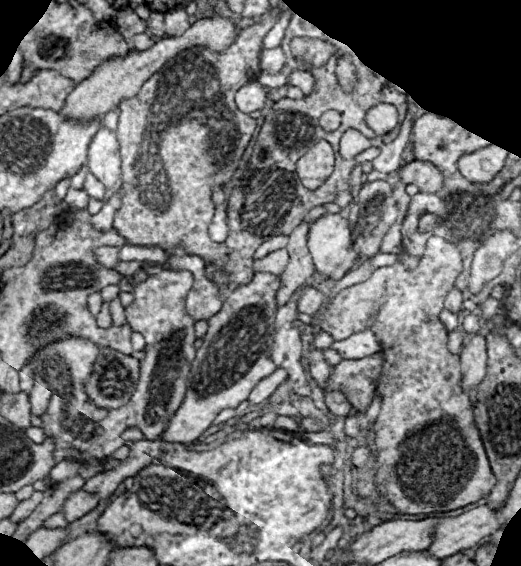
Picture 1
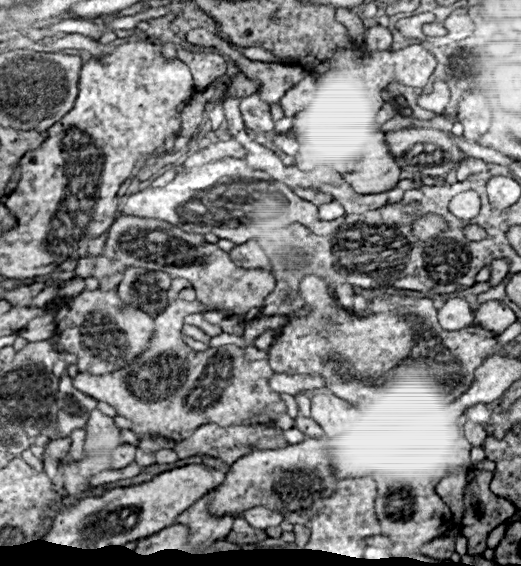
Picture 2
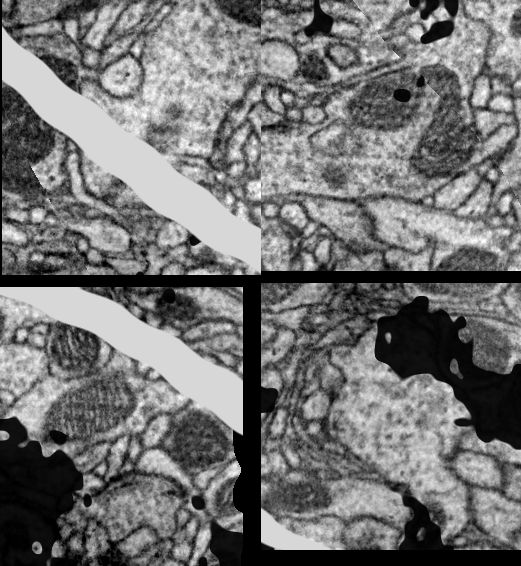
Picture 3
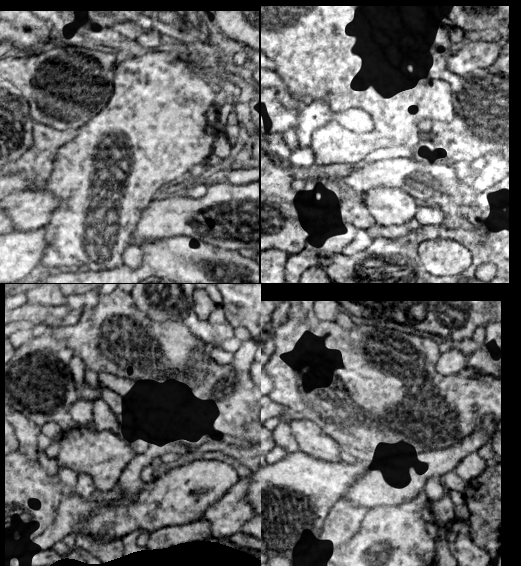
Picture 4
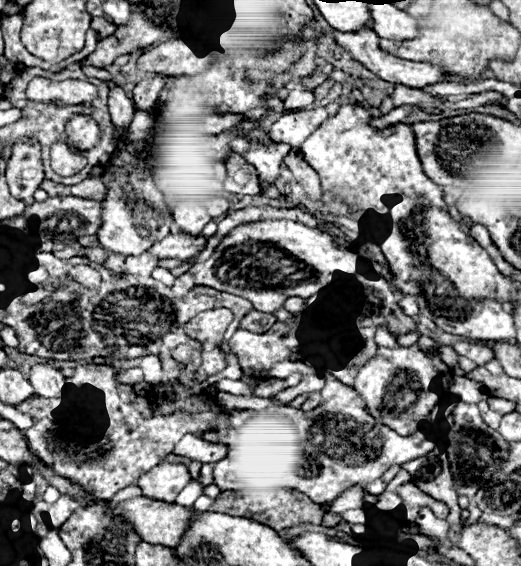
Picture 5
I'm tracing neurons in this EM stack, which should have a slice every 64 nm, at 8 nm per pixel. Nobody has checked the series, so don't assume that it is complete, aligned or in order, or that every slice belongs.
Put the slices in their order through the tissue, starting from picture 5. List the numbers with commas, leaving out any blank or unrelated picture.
5, 2, 1, 4, 3

